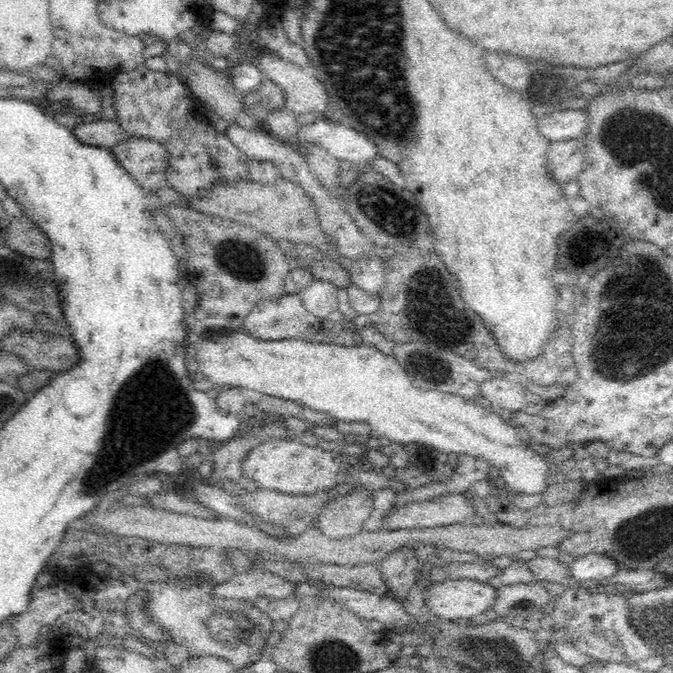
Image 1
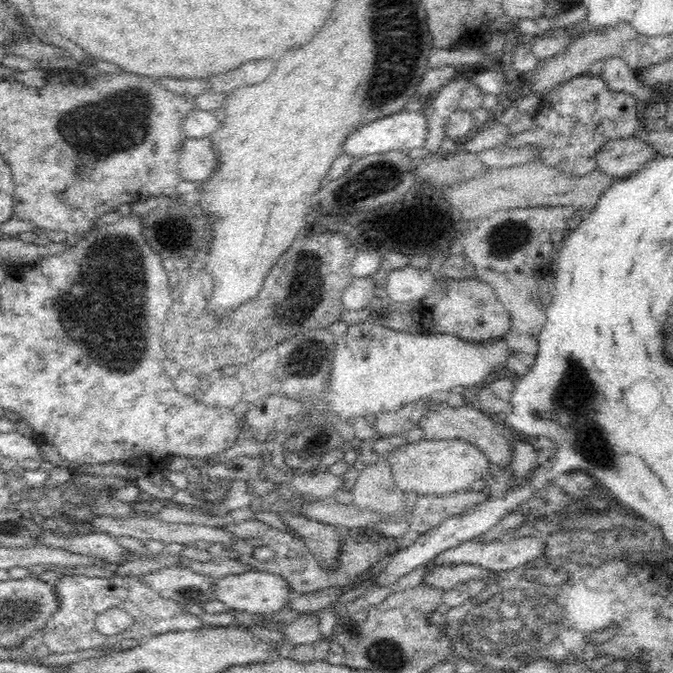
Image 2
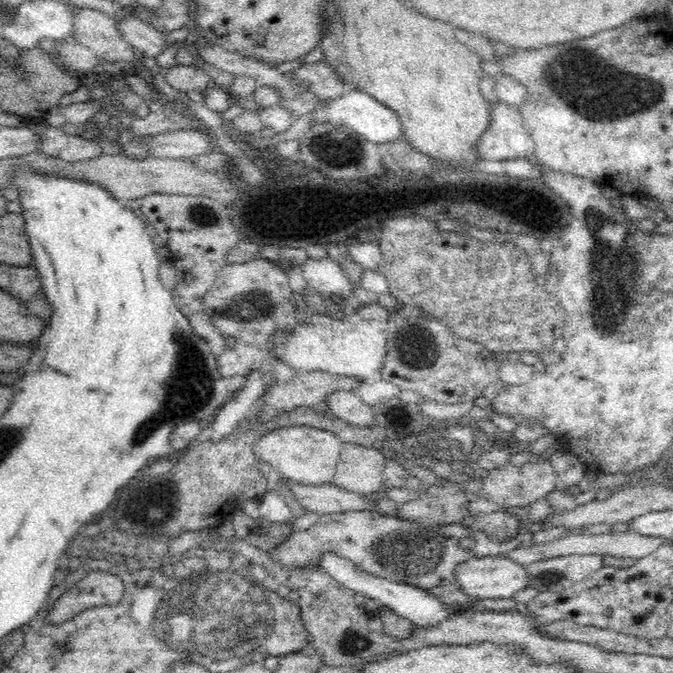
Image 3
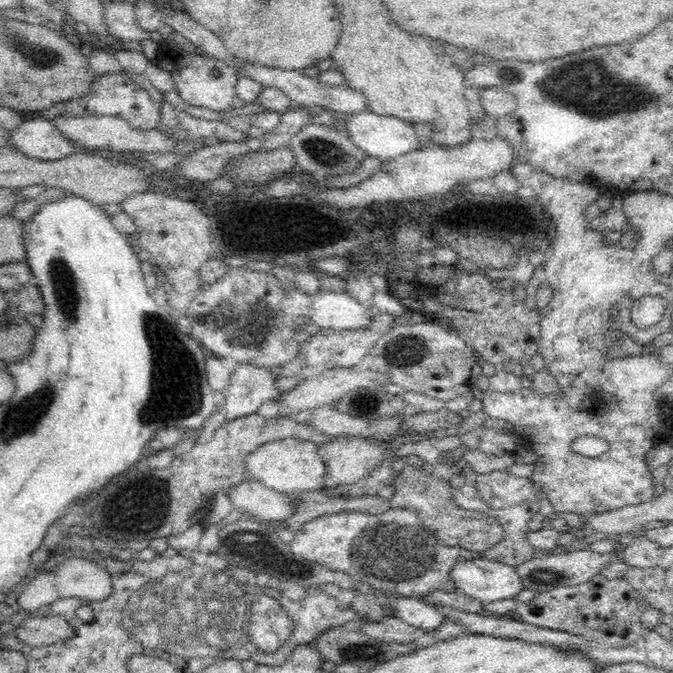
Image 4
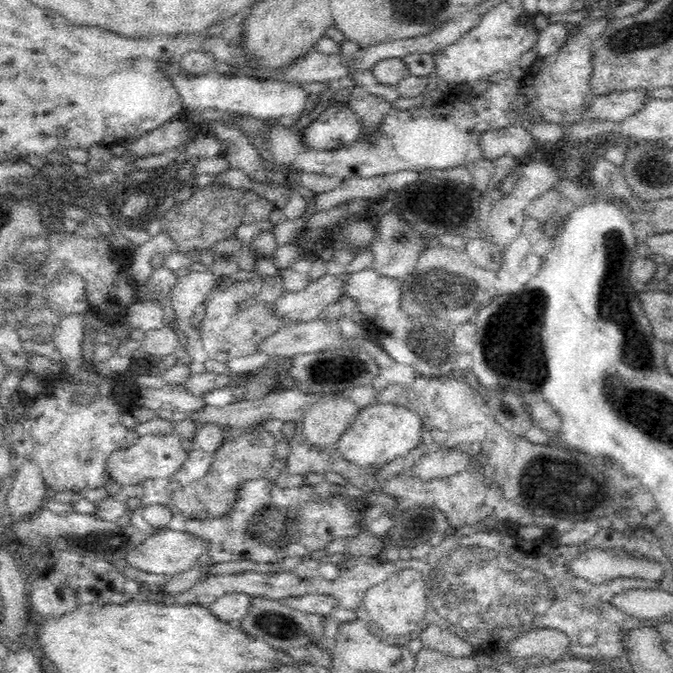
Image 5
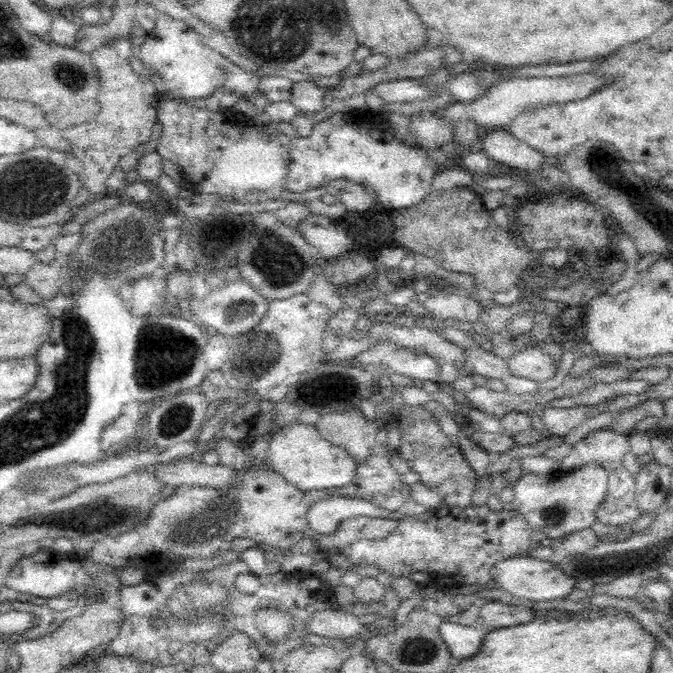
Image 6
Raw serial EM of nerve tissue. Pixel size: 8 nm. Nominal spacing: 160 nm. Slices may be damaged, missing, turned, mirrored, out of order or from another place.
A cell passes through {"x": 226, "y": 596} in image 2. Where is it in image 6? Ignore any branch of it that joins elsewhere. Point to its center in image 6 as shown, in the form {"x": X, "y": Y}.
{"x": 535, "y": 580}

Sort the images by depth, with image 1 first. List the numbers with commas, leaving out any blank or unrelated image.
1, 2, 3, 4, 5, 6

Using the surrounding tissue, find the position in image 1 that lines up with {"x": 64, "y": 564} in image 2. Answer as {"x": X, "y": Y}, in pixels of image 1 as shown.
{"x": 650, "y": 574}

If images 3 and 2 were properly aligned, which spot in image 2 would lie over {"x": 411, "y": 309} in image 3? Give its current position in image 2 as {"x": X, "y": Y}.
{"x": 312, "y": 318}

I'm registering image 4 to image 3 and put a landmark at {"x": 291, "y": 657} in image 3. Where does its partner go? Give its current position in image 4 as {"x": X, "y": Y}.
{"x": 263, "y": 658}

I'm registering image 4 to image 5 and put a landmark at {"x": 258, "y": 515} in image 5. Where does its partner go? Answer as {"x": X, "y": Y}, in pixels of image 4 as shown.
{"x": 415, "y": 540}

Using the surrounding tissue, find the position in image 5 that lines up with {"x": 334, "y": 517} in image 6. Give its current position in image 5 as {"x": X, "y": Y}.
{"x": 343, "y": 492}

